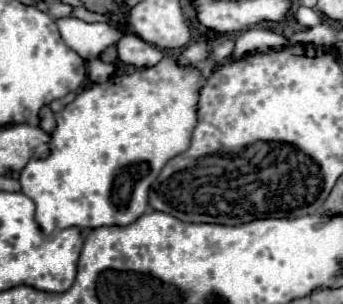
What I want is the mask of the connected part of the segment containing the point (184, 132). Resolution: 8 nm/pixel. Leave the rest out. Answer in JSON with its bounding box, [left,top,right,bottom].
[19,55,205,237]

